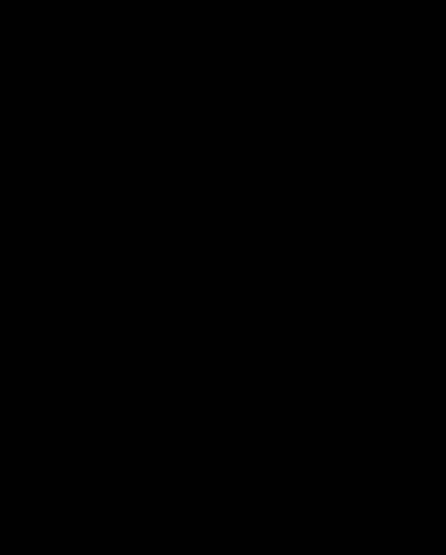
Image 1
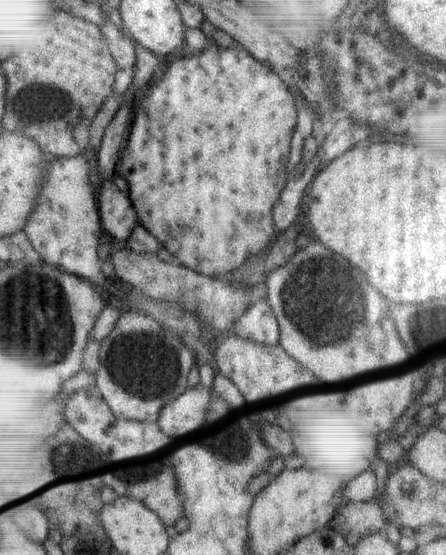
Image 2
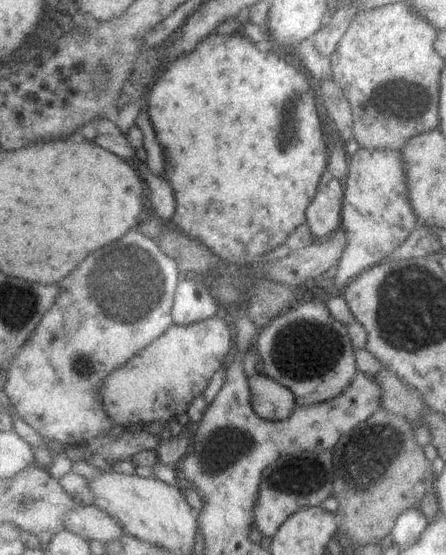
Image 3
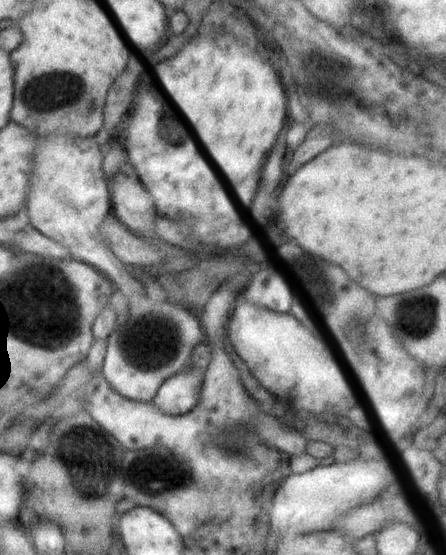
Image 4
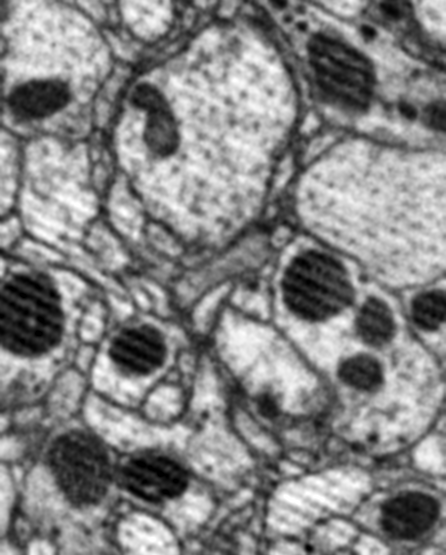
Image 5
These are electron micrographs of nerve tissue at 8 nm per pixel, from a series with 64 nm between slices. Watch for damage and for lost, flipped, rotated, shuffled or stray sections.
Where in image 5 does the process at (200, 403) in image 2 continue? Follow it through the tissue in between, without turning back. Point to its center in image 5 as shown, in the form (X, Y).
(163, 405)

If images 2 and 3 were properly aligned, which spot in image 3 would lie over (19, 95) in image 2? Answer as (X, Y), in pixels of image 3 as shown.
(424, 91)

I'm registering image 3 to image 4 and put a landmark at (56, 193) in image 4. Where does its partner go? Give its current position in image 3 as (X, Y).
(387, 201)

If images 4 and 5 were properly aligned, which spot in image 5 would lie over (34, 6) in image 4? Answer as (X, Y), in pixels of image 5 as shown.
(19, 14)

